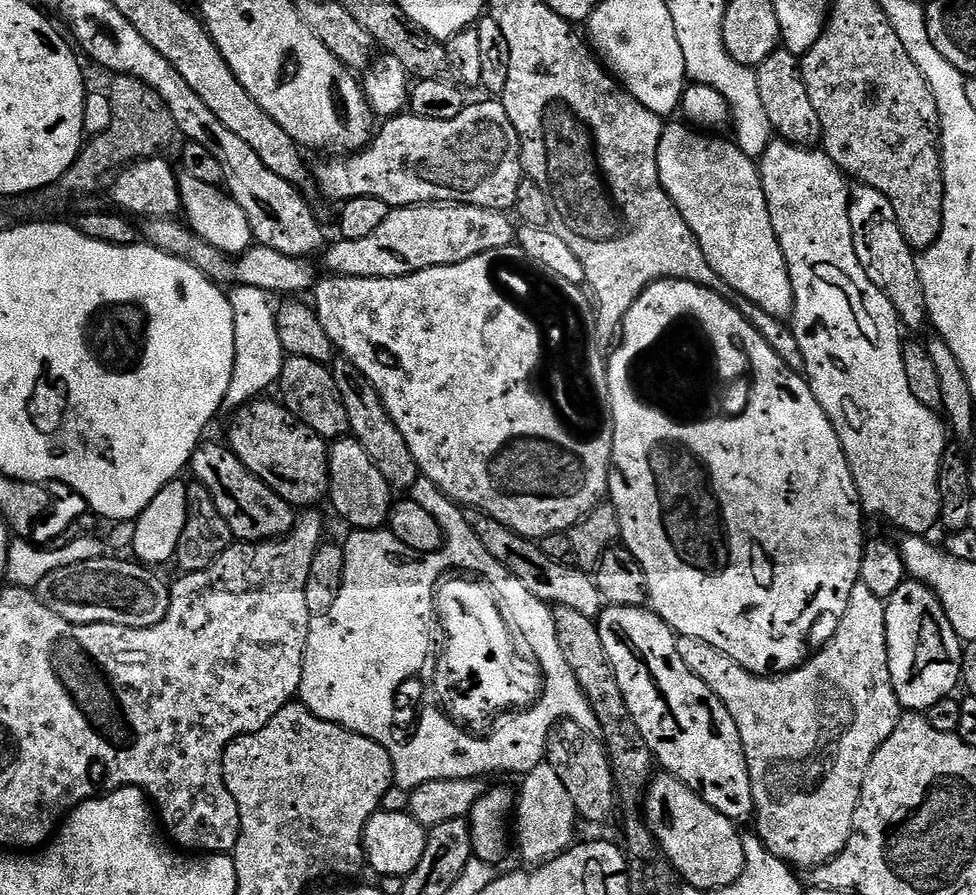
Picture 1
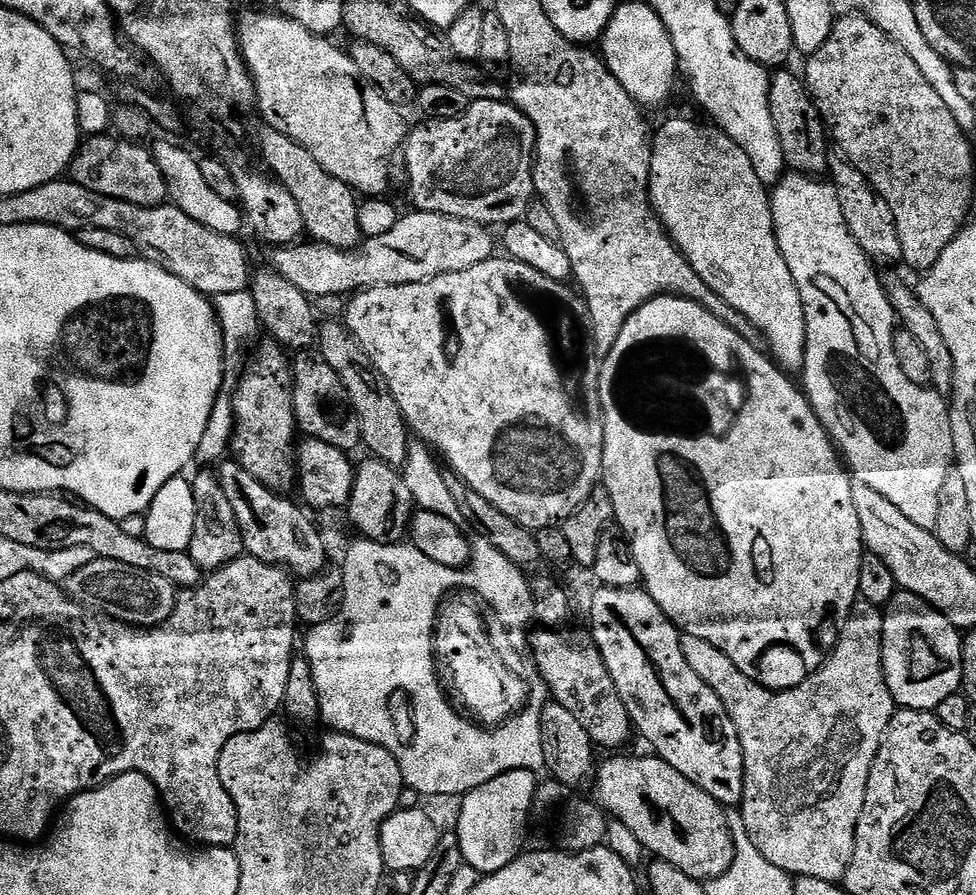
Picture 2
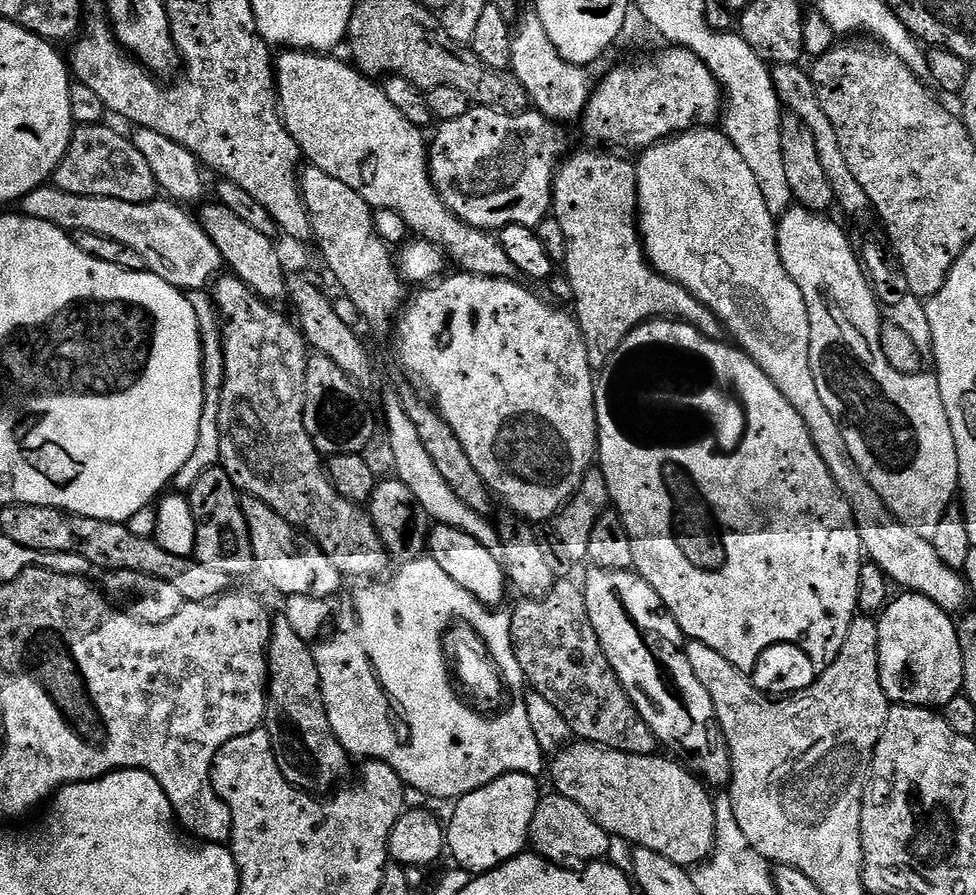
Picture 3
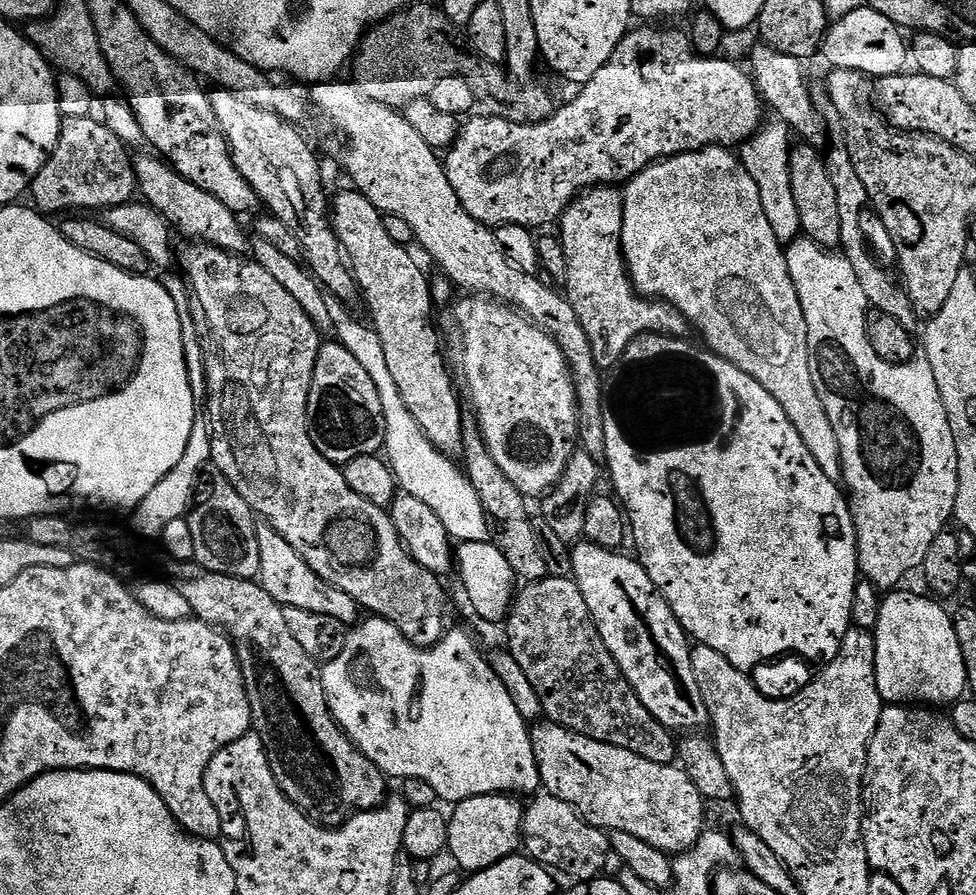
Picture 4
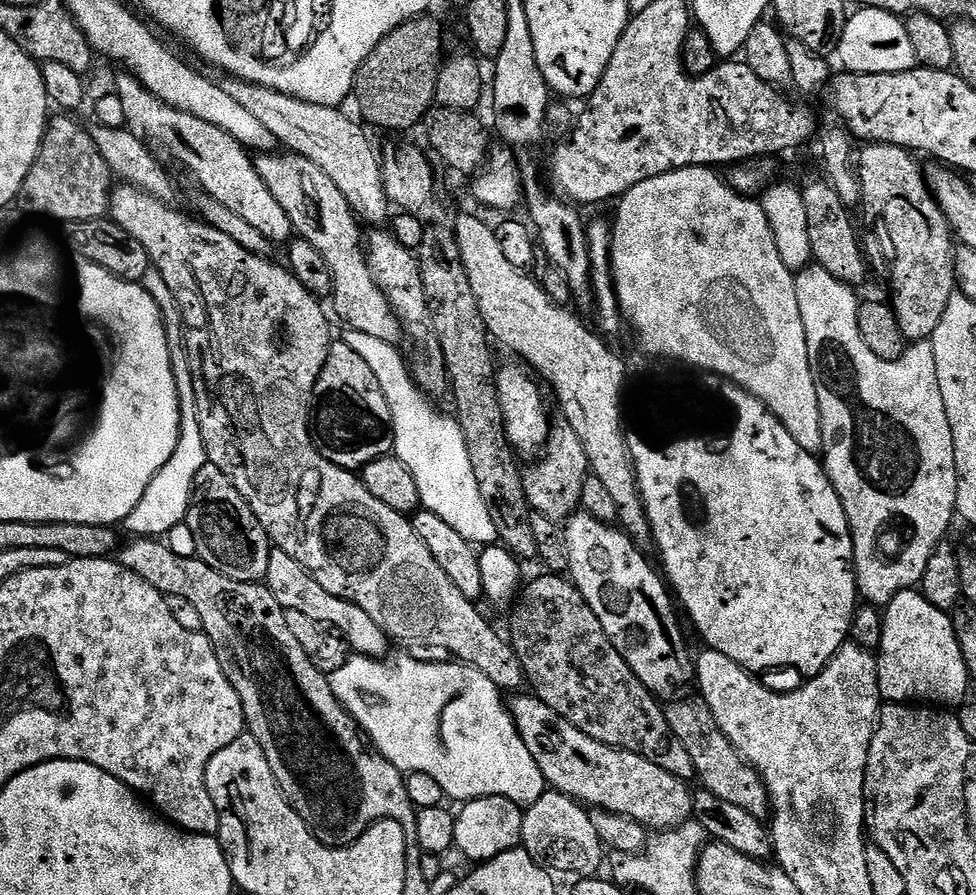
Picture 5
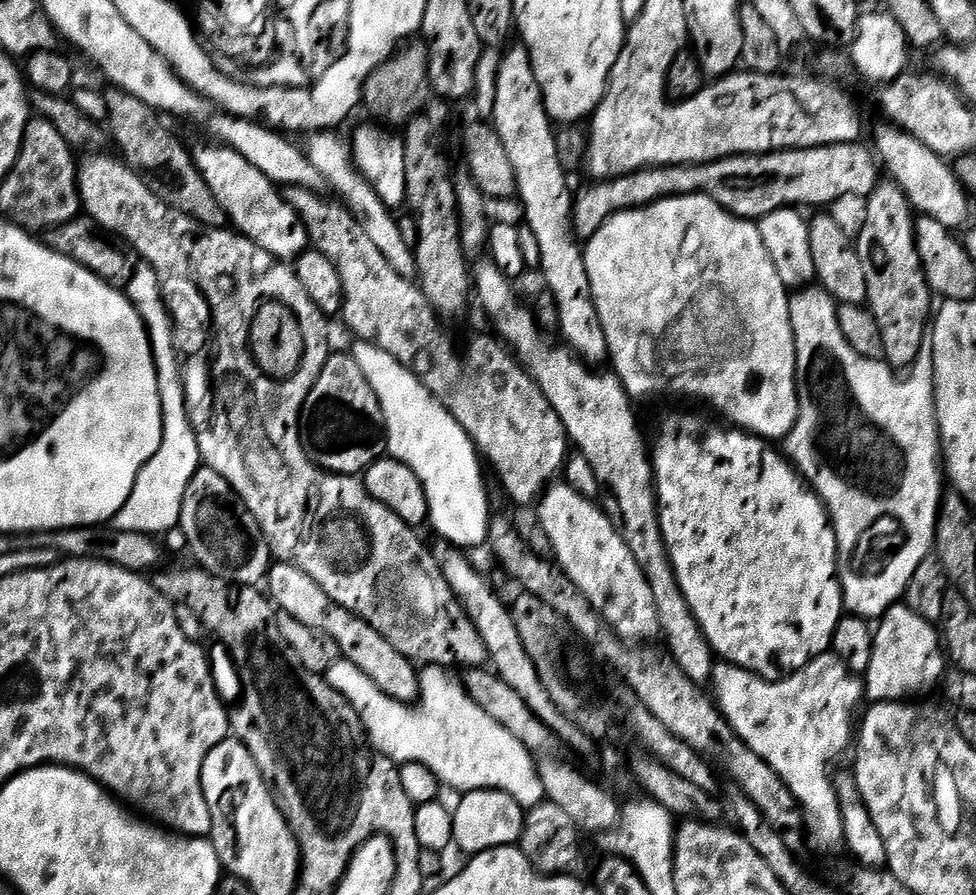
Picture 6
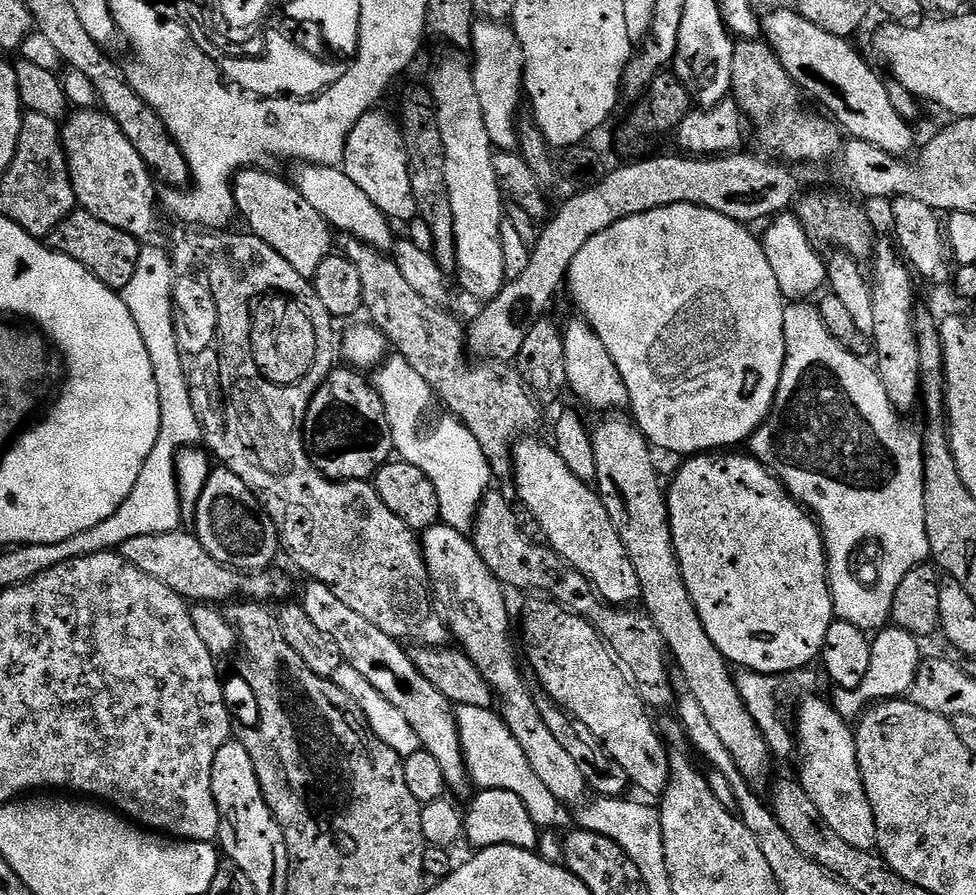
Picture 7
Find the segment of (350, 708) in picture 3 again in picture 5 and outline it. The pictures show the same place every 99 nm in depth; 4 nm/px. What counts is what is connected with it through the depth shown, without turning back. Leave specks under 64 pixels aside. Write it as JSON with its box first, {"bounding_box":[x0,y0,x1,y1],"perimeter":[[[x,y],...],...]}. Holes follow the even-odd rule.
{"bounding_box":[331,654,547,808],"perimeter":[[[352,654],[349,657],[341,668],[331,669],[334,694],[360,725],[372,747],[395,768],[405,774],[428,774],[438,782],[449,801],[467,802],[483,796],[501,796],[527,808],[535,805],[547,791],[545,776],[538,769],[538,762],[530,755],[530,750],[526,750],[526,742],[522,742],[518,734],[501,689],[496,688],[486,674],[470,664],[427,664],[424,660],[413,660],[407,654],[400,654],[396,664],[387,664],[387,659],[375,656]]]}

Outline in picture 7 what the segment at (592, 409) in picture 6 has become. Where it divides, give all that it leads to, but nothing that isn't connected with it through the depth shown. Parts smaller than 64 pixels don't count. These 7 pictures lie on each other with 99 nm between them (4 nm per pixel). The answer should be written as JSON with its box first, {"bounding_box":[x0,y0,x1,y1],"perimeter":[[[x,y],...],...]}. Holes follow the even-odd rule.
{"bounding_box":[591,415,774,786],"perimeter":[[[605,415],[604,421],[591,429],[594,458],[598,462],[594,487],[610,514],[610,522],[614,522],[614,530],[618,530],[626,546],[626,554],[630,554],[630,562],[634,562],[634,570],[638,570],[643,607],[662,630],[662,638],[675,667],[686,674],[686,682],[690,682],[694,698],[698,698],[706,719],[717,732],[718,738],[722,738],[726,750],[730,750],[734,766],[738,766],[749,784],[760,786],[772,772],[774,757],[762,730],[758,730],[758,722],[754,722],[750,710],[746,710],[746,702],[742,702],[733,669],[718,646],[710,642],[710,634],[706,634],[706,626],[701,622],[690,598],[690,590],[686,590],[686,582],[682,578],[680,563],[672,545],[666,488],[663,483],[660,485],[660,476],[652,461],[653,449],[644,433],[625,416]]]}

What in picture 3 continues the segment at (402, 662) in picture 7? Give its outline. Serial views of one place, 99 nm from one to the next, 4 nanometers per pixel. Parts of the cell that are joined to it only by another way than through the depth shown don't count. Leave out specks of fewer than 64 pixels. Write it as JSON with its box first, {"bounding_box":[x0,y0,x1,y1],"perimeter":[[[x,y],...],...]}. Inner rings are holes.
{"bounding_box":[240,496,342,600],"perimeter":[[[244,496],[240,505],[242,506],[242,514],[246,518],[246,526],[250,530],[250,546],[254,550],[254,558],[256,559],[255,575],[261,576],[274,591],[281,592],[281,597],[284,598],[305,596],[306,598],[332,600],[335,597],[335,592],[340,588],[342,577],[338,569],[330,562],[330,558],[326,558],[324,551],[316,545],[316,541],[302,534],[301,529],[286,522],[286,518],[282,518],[282,514],[270,510],[270,506],[266,506],[266,502],[262,502],[258,498]]]}

